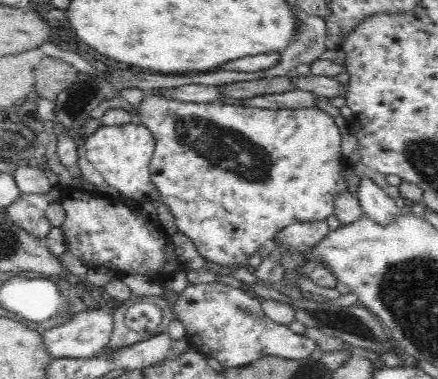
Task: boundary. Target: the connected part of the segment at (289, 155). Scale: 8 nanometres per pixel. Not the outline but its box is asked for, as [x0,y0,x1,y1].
[132,89,347,269]

